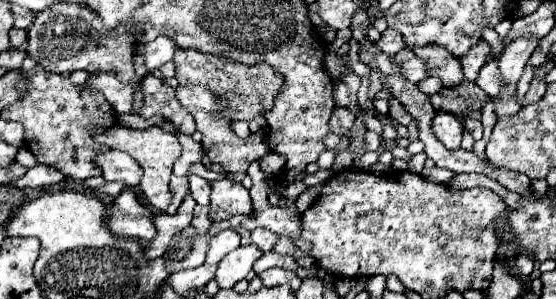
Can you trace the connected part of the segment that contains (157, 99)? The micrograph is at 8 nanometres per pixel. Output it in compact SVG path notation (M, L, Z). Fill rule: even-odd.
M148 74L140 82L140 88L144 92L144 106L138 110L138 116L148 120L148 118L160 114L168 122L172 122L180 134L196 132L194 116L176 100L176 94L172 88L162 86L160 78L156 78L154 74Z

